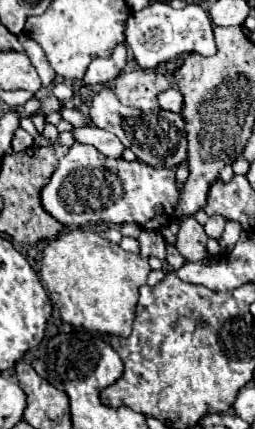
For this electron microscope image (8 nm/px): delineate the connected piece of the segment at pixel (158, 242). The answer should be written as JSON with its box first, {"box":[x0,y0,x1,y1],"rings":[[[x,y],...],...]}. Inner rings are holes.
{"box":[138,230,166,260],"rings":[[[142,230],[142,234],[138,236],[140,242],[140,254],[144,258],[156,256],[160,260],[166,258],[166,248],[164,248],[164,238],[158,232],[150,232],[150,230]]]}

